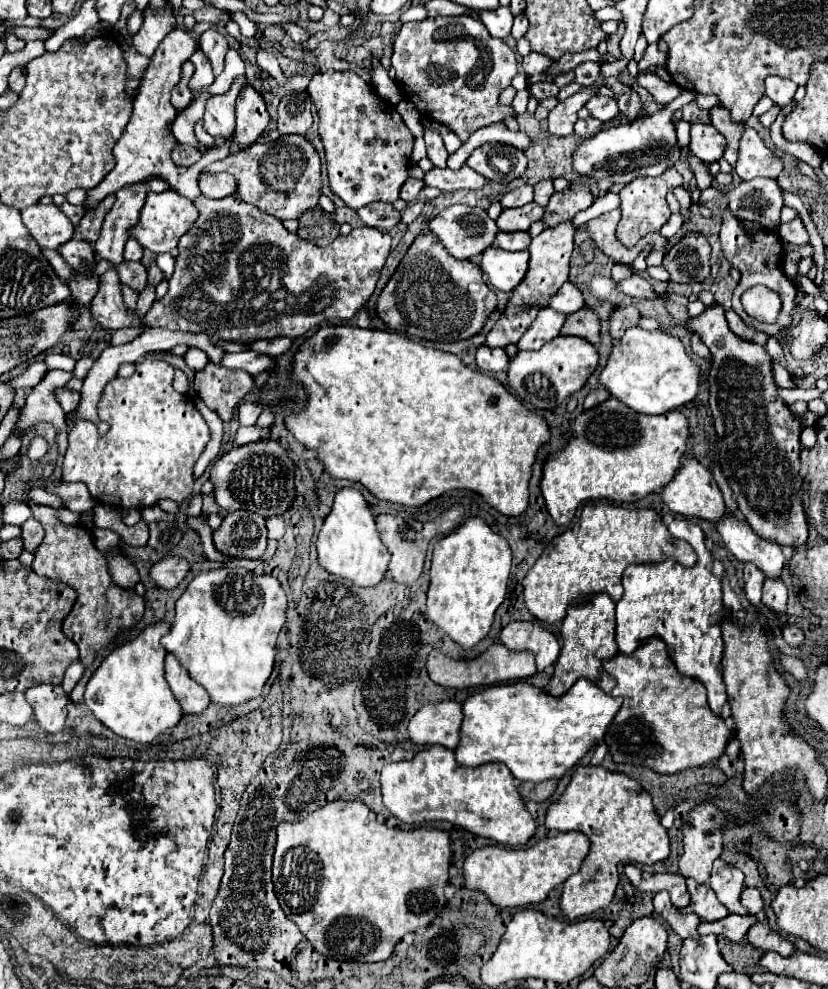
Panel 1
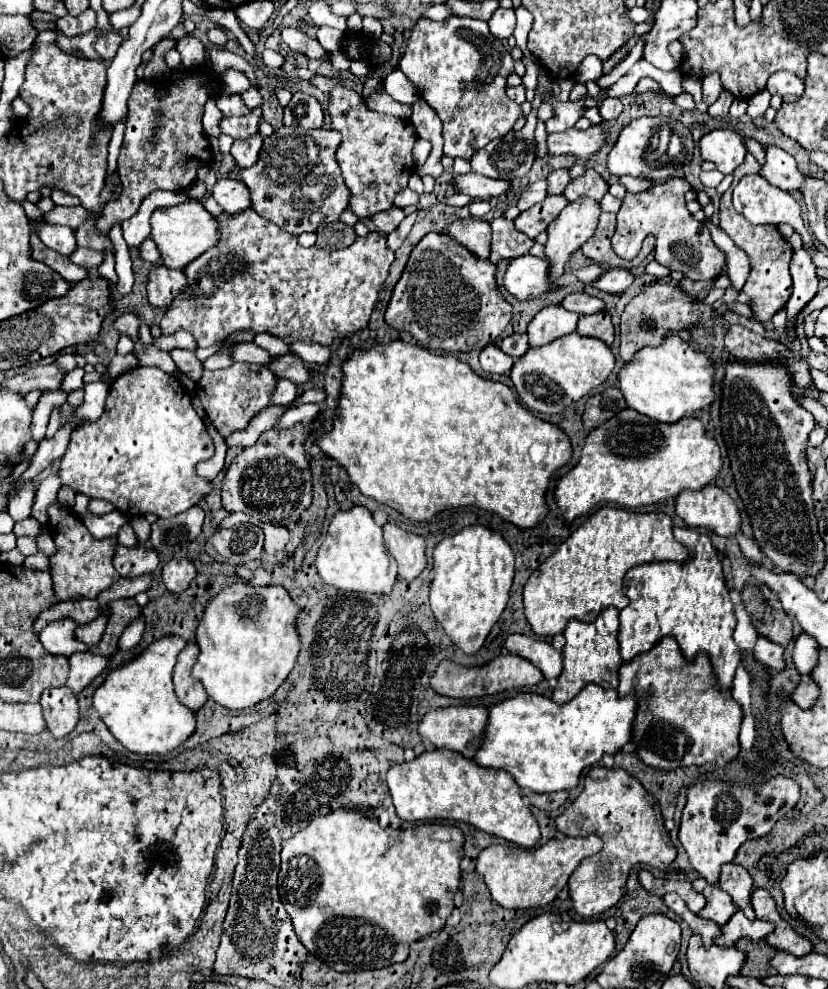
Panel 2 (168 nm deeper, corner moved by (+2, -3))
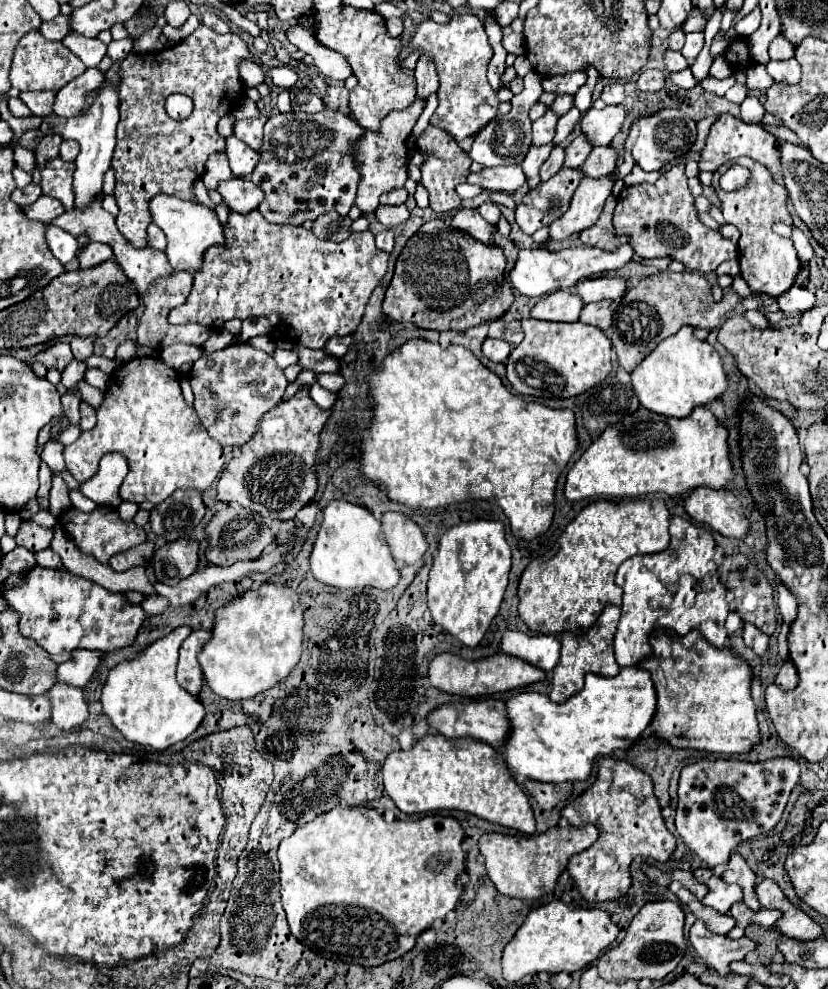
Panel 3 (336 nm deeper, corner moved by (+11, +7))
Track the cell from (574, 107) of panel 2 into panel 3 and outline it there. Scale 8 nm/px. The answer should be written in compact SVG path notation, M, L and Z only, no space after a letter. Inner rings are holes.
M547 109L547 113L533 123L533 145L539 147L551 143L555 135L555 125L557 125L557 117L551 109Z

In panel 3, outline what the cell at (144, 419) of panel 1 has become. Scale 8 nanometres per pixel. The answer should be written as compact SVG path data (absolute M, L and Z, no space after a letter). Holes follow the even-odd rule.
M137 357L129 363L123 363L123 367L109 377L105 401L97 411L97 425L91 431L83 431L73 445L65 447L63 455L65 455L67 471L79 483L83 483L97 473L97 465L101 457L115 451L125 455L129 461L129 475L121 485L121 497L133 503L143 503L143 501L161 503L177 489L205 491L215 481L215 477L223 471L223 463L225 463L221 445L207 435L195 409L185 403L179 385L179 373L155 357Z

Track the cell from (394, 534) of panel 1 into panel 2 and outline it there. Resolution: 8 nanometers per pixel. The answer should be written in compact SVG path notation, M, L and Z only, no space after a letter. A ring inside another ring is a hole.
M392 523L382 527L388 553L398 561L398 575L402 579L416 579L426 567L426 541L422 535L408 533Z

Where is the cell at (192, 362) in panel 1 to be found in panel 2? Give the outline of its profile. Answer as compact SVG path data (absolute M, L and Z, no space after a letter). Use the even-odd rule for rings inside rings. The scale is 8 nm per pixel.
M212 355L212 357L208 357L206 361L202 361L204 369L208 369L208 371L216 371L216 369L228 367L230 363L232 363L232 361L228 359L228 355Z

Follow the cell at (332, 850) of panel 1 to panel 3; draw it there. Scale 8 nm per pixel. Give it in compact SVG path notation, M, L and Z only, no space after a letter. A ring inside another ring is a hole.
M335 807L327 813L321 813L315 821L297 827L295 833L281 841L279 845L279 863L281 863L281 897L283 907L287 913L287 921L291 927L291 933L311 951L325 959L335 959L343 963L363 965L363 967L377 967L387 961L393 961L397 957L403 957L407 951L415 947L417 935L429 929L437 919L445 919L445 915L455 909L461 889L457 889L457 877L465 869L465 851L461 849L463 841L463 827L455 817L441 817L441 815L427 815L417 821L393 821L387 823L381 815L371 815L363 807Z

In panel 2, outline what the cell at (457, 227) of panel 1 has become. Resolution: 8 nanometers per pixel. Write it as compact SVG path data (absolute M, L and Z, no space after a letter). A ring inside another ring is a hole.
M474 217L456 219L446 227L446 235L482 259L488 259L490 255L490 233L490 223Z

